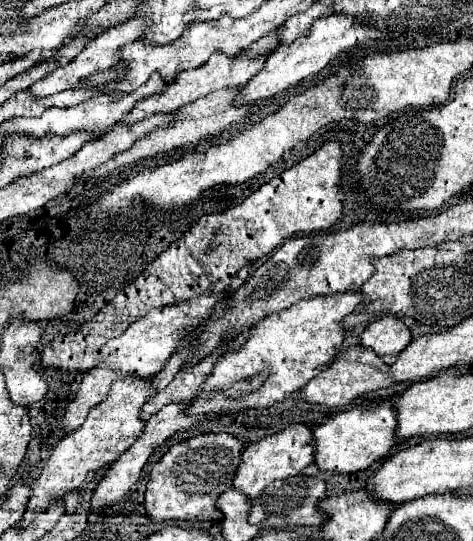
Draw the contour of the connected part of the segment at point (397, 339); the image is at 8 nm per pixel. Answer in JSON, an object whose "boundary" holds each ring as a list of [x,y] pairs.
{"boundary":[[[383,316],[371,322],[361,334],[361,348],[375,350],[377,354],[399,354],[411,342],[411,332],[397,316]]]}

